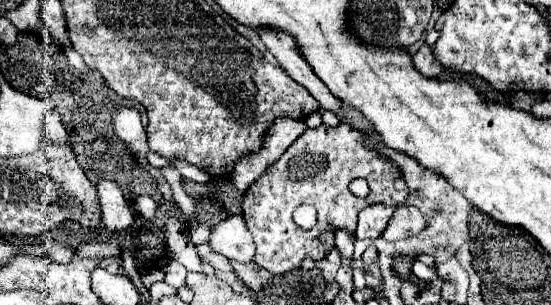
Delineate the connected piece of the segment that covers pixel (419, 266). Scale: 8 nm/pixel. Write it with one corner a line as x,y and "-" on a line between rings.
418,260
414,262
414,268
412,268
412,270
414,270
414,274
416,274
418,278
422,278
422,280
426,280
426,282
436,280
436,278
438,278
438,280
442,280
442,282
448,282
448,278
440,276
434,268
428,268
428,266
424,266
424,264
422,264
422,262
418,262

